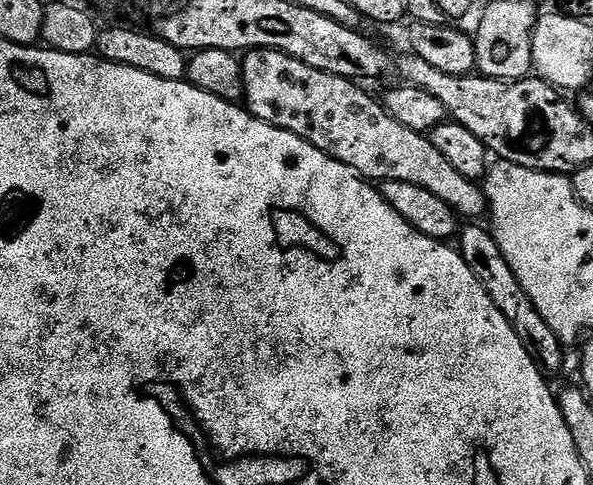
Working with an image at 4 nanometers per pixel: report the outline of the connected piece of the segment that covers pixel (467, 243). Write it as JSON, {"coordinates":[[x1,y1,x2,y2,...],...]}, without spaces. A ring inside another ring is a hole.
{"coordinates":[[466,223,461,226,456,238,456,245,464,263,468,263,468,267,472,267,476,279,480,279,480,283,484,287,484,291,488,291,492,303,496,303,496,307,500,307,504,319,508,319,508,323,512,323,512,331,516,331,516,335,520,335,520,343,524,343,528,355,532,355,532,359,547,374,553,375,553,373,560,372,562,352,564,352,562,340,556,335,556,331,552,331,552,327,548,327,548,323,544,323,544,315,540,315,540,311,536,311,536,303,532,303,528,292,521,287,520,280,516,279,516,275,513,274,508,260,501,253,491,230,485,224,483,225,482,223]]}

